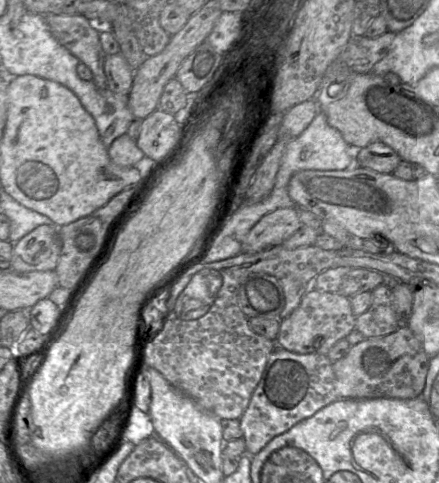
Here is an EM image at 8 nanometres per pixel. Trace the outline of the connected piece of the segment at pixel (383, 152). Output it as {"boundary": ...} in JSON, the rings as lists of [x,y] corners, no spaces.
{"boundary":[[[374,142],[357,151],[358,166],[369,168],[380,173],[392,174],[401,161],[401,157],[382,142]]]}

